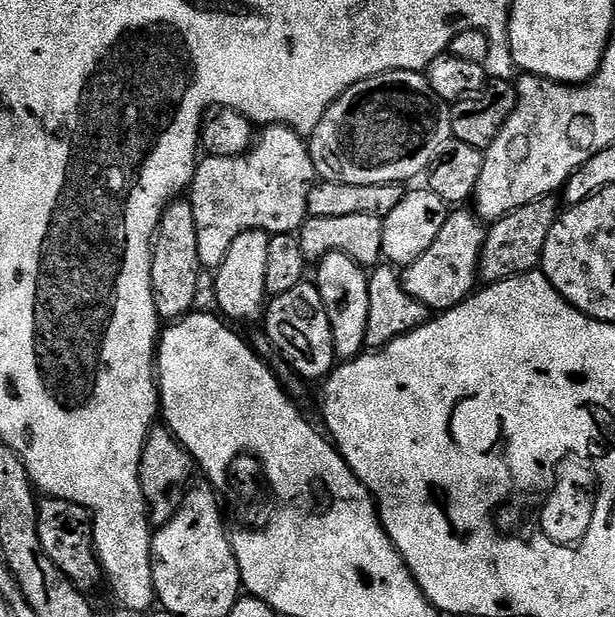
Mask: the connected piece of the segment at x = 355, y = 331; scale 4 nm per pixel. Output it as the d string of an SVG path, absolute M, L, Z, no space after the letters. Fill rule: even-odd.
M333 252L317 261L318 293L324 302L324 310L328 314L328 326L332 326L332 342L334 354L339 361L355 360L363 355L368 334L368 282L367 269L358 264L348 254Z

